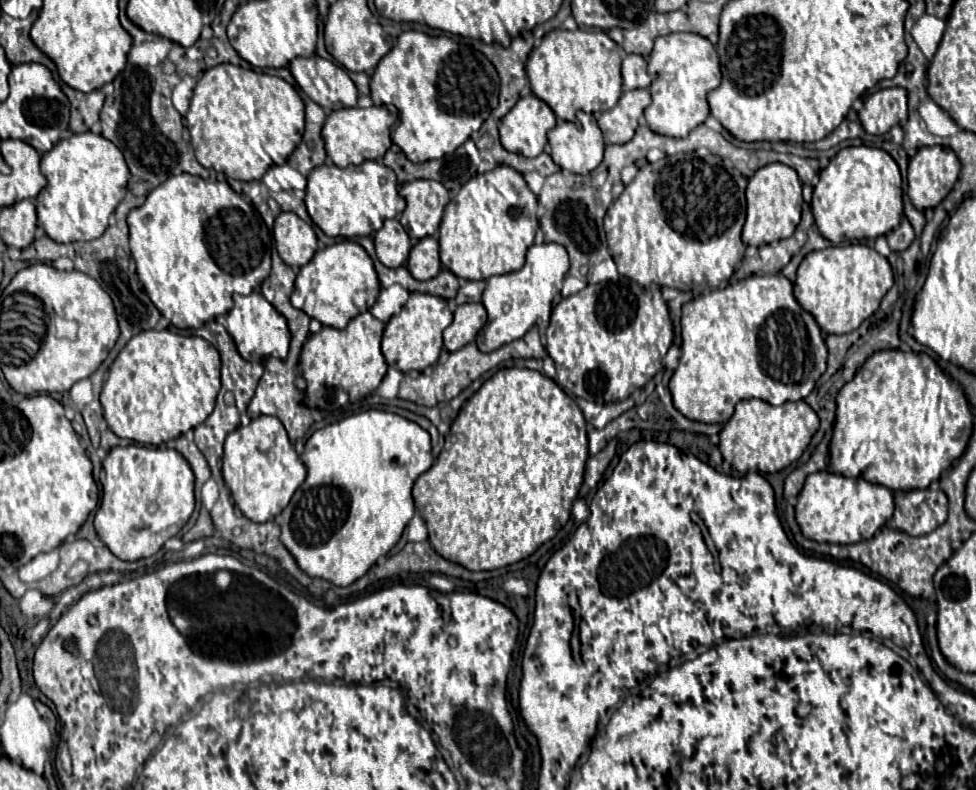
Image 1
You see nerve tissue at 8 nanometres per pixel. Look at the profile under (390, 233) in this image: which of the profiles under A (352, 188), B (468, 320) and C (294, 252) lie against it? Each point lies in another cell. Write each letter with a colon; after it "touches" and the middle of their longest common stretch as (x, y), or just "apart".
A: touches (383, 223)
B: apart
C: apart

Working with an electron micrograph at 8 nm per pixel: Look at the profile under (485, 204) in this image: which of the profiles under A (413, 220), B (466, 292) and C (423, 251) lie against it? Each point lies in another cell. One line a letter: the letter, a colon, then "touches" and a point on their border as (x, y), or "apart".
A: touches (442, 215)
B: touches (473, 279)
C: touches (439, 253)

